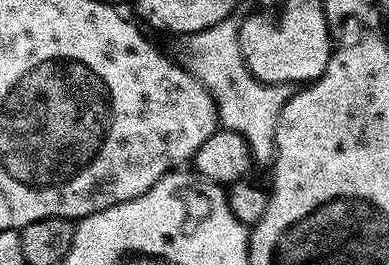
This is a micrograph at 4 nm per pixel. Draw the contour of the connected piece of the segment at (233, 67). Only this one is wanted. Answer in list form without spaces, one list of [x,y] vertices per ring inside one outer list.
[[[232,16],[221,20],[221,24],[213,24],[213,28],[182,35],[178,39],[177,61],[213,96],[220,127],[245,136],[256,163],[270,163],[275,157],[277,120],[281,116],[281,108],[285,108],[291,99],[293,90],[290,85],[278,86],[252,76],[241,56],[239,24],[240,19]]]

